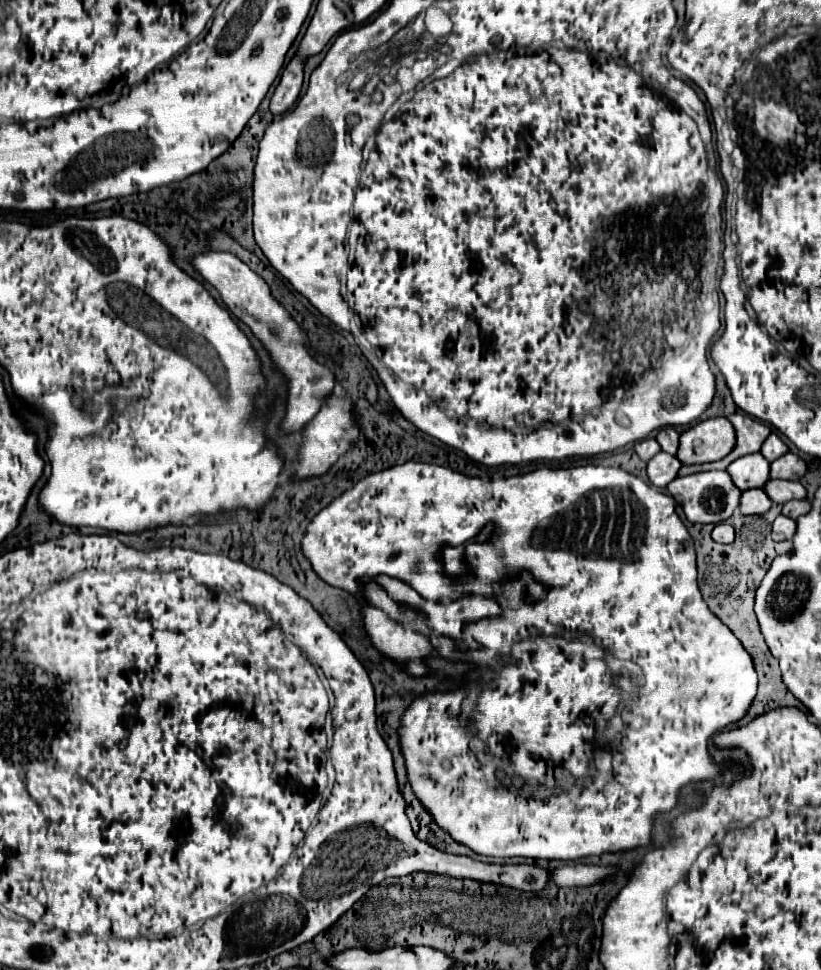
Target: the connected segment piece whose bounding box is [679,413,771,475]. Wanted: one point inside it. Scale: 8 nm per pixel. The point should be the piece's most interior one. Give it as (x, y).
(751, 433)

